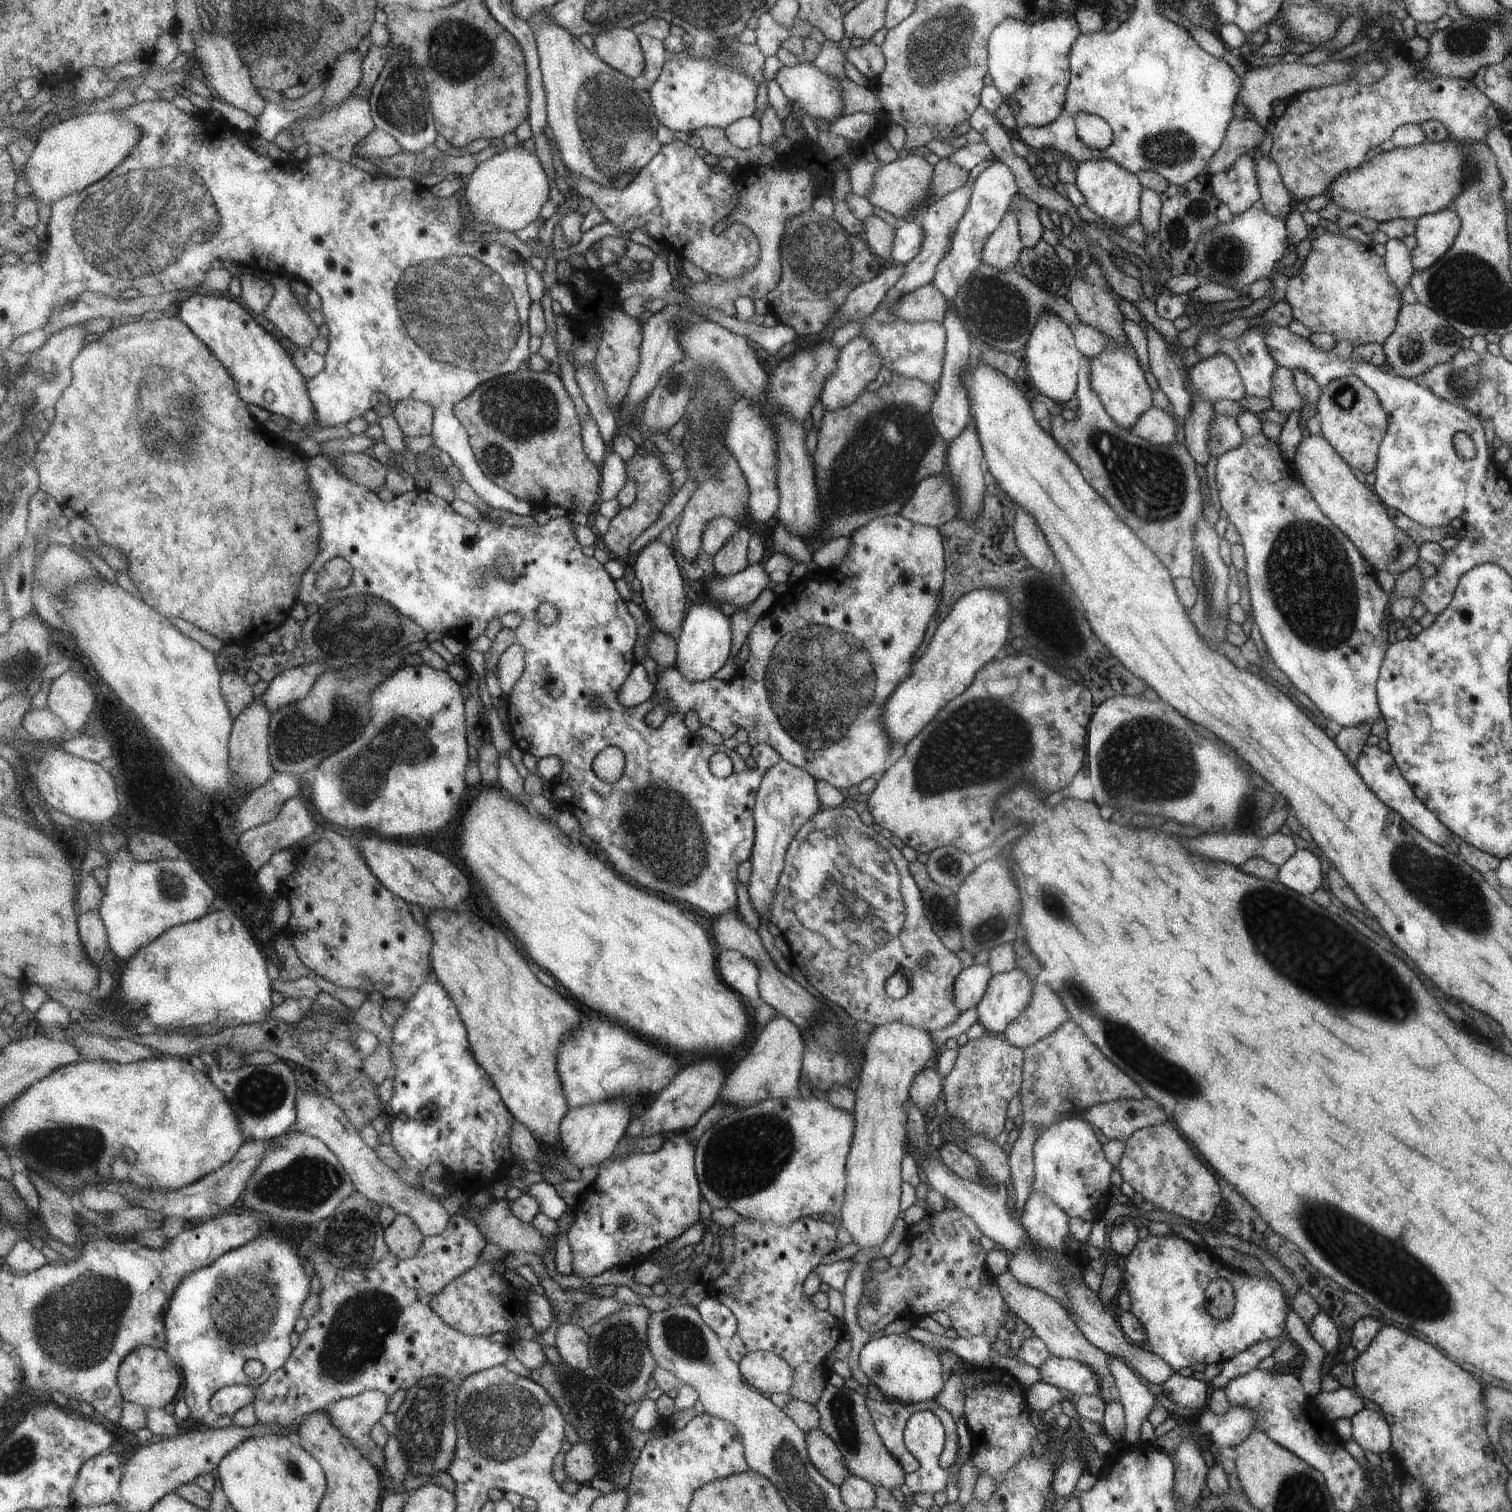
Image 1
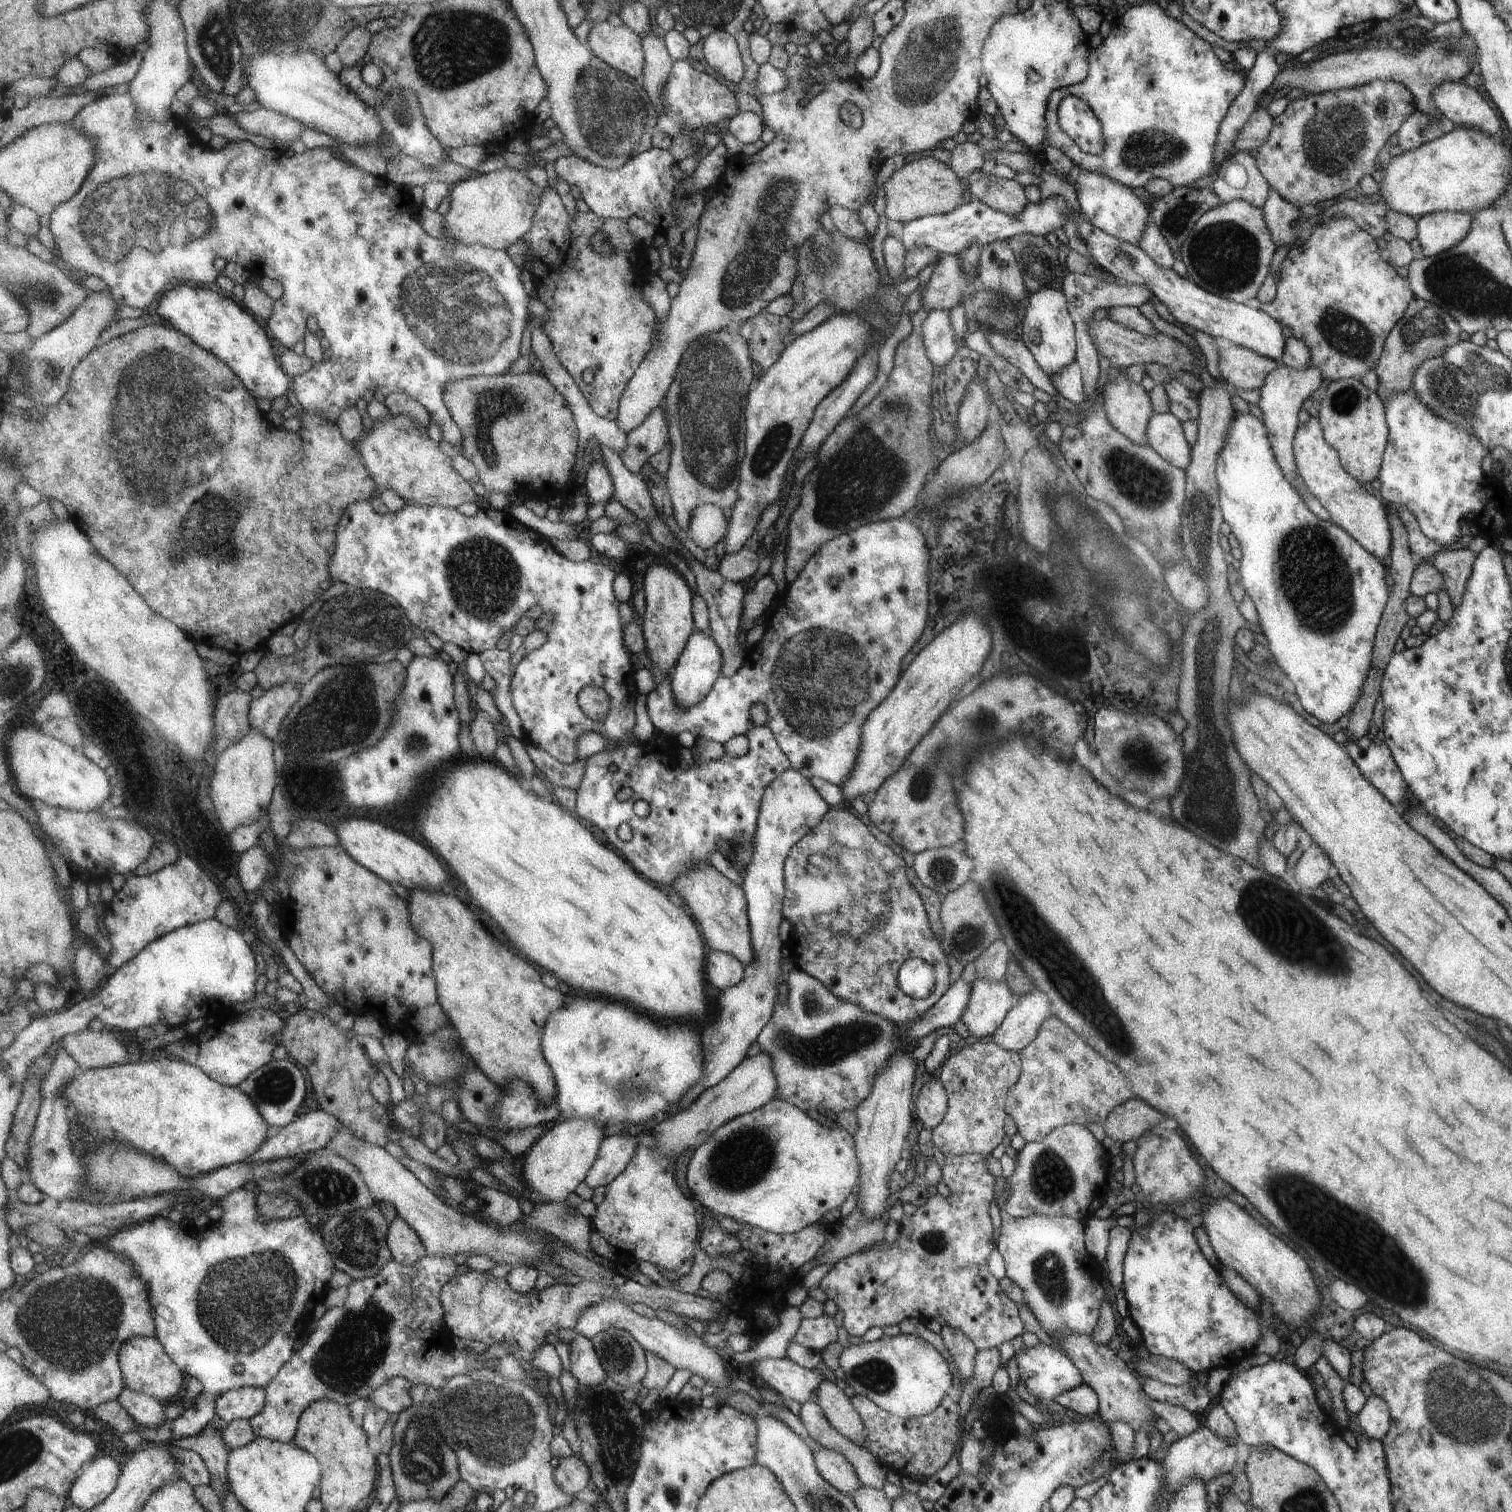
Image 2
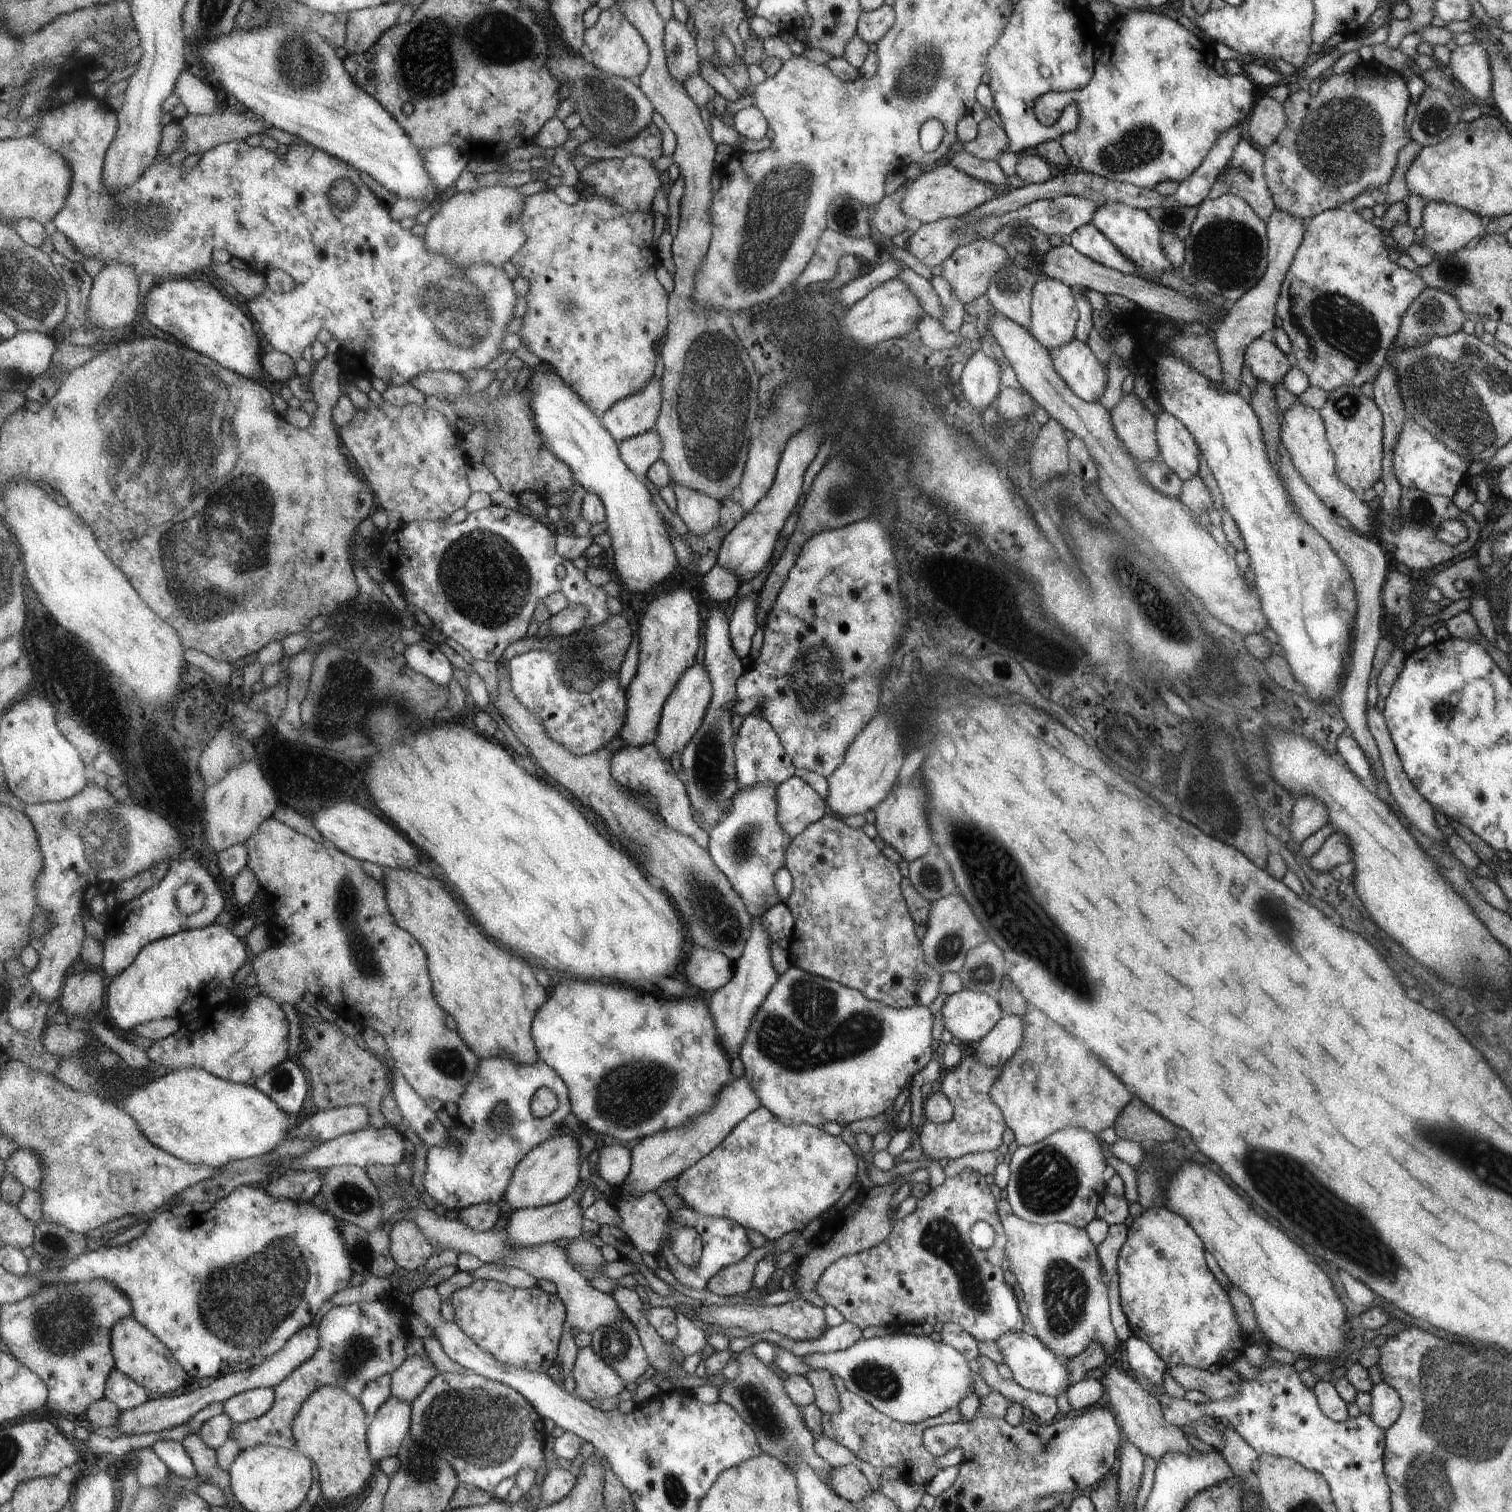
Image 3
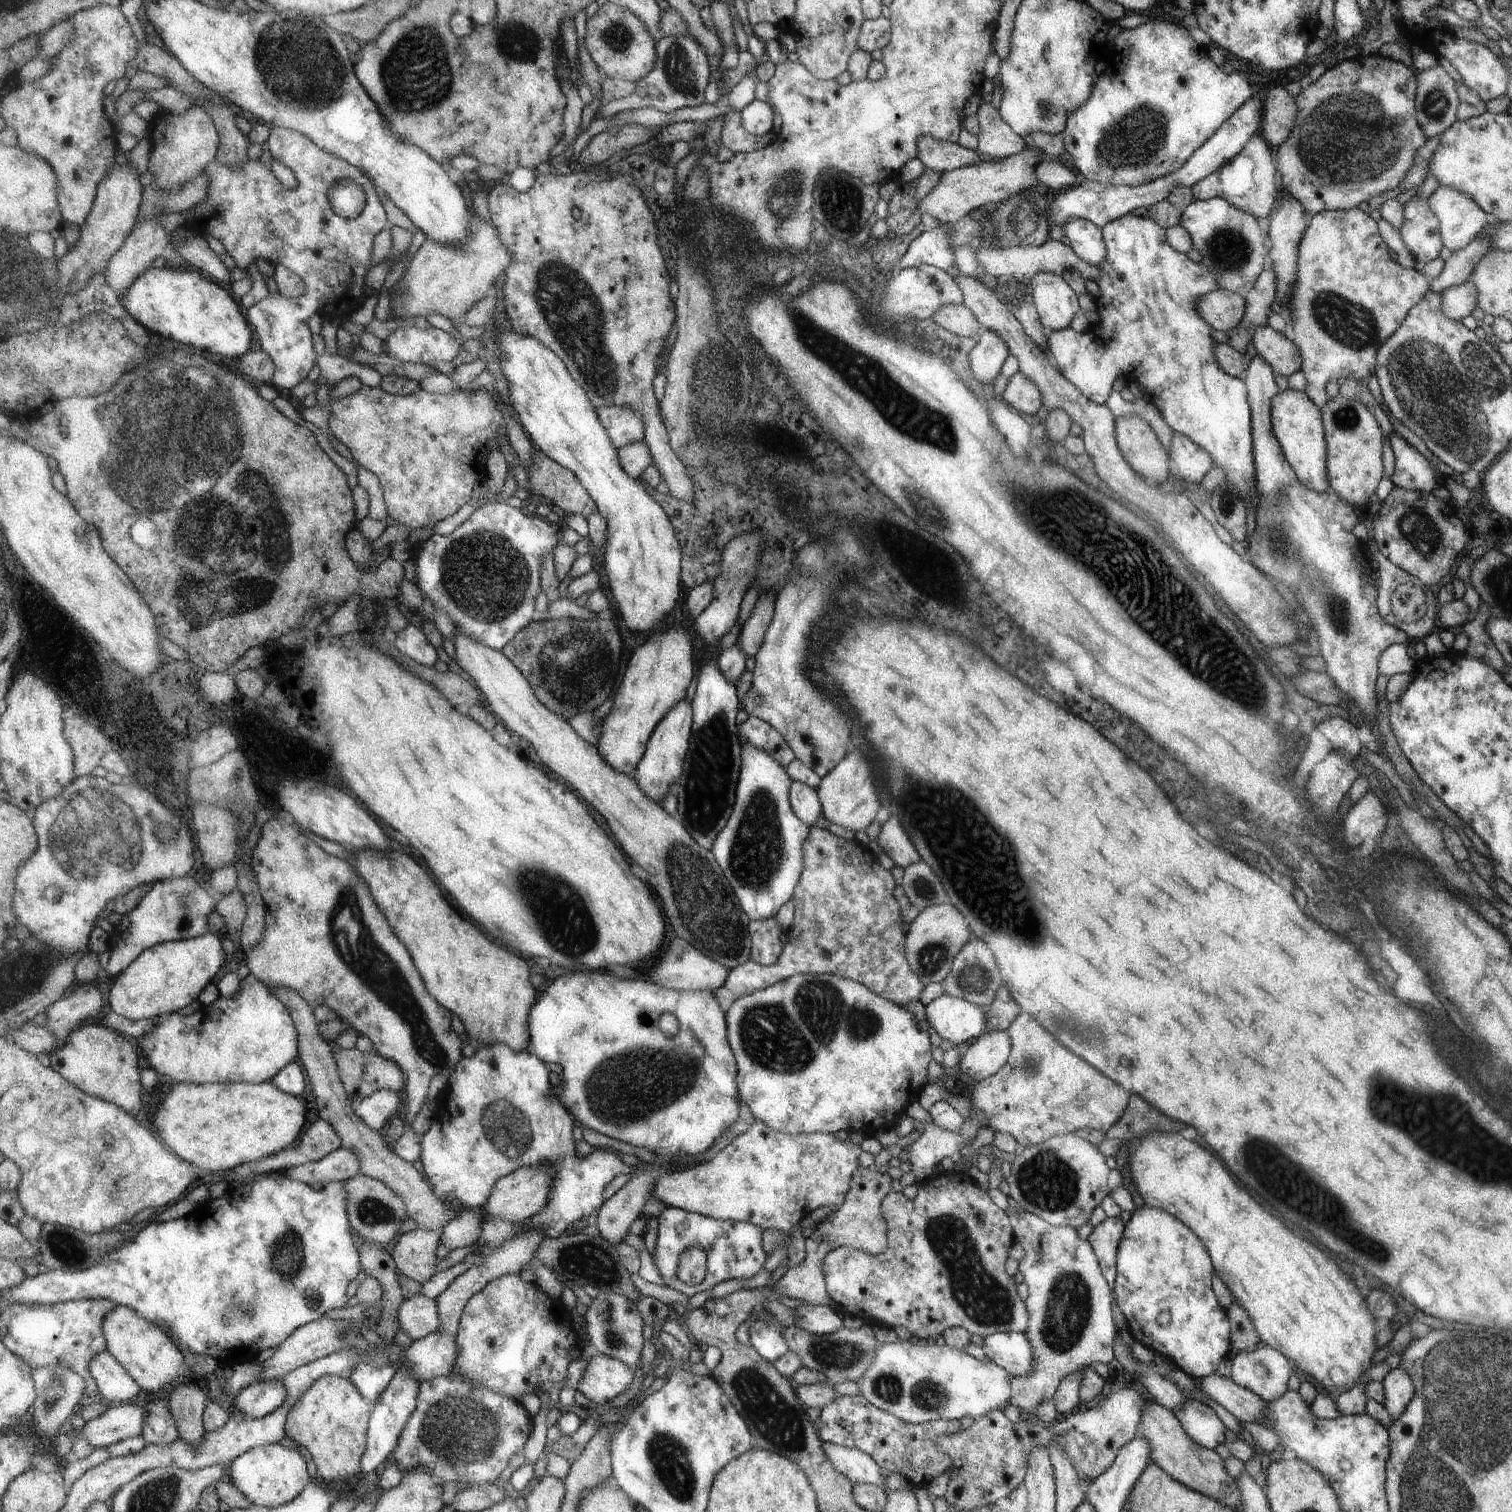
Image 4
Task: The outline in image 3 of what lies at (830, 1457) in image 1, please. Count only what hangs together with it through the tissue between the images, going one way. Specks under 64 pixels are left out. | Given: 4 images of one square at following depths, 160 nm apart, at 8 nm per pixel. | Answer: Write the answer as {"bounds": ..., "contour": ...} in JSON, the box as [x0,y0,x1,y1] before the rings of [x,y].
{"bounds":[829,1463,873,1504],"contour":[[[851,1463],[832,1468],[829,1486],[833,1487],[835,1494],[852,1504],[873,1493],[867,1478]]]}

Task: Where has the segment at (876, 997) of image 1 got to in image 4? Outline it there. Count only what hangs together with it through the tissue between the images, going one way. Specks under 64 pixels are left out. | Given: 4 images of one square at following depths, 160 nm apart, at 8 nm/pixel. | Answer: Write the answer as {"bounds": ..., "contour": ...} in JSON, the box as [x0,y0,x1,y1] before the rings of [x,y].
{"bounds":[722,827,923,1007],"contour":[[[810,827],[803,845],[803,870],[793,892],[794,913],[786,930],[787,941],[773,965],[760,965],[752,960],[731,969],[722,986],[735,996],[764,989],[775,981],[795,973],[832,974],[862,983],[871,992],[905,1007],[911,1000],[919,1001],[923,982],[910,969],[905,955],[906,934],[901,930],[900,906],[894,897],[893,878],[889,869],[879,865],[877,857],[855,839],[833,836],[826,829]]]}

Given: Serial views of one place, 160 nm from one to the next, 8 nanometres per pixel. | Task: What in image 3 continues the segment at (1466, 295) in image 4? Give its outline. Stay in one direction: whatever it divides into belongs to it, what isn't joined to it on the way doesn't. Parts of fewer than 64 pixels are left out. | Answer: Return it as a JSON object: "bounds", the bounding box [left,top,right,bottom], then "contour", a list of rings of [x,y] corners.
{"bounds":[1394,287,1465,350],"contour":[[[1433,287],[1425,288],[1414,298],[1414,301],[1411,301],[1409,309],[1403,313],[1394,342],[1402,350],[1408,349],[1413,345],[1422,345],[1423,342],[1428,341],[1433,335],[1447,336],[1458,331],[1461,329],[1463,320],[1465,318],[1456,296]]]}

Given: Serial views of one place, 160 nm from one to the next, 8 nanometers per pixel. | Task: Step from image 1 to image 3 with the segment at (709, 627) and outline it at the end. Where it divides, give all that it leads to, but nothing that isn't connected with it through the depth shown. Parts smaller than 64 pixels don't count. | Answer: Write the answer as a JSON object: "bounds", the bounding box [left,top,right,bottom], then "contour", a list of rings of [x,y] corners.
{"bounds":[654,662,713,759],"contour":[[[704,662],[703,664],[695,663],[681,677],[664,706],[662,720],[658,728],[658,737],[654,742],[659,747],[664,759],[673,758],[677,751],[682,754],[684,748],[691,742],[703,722],[703,717],[712,699],[713,689],[712,680]]]}

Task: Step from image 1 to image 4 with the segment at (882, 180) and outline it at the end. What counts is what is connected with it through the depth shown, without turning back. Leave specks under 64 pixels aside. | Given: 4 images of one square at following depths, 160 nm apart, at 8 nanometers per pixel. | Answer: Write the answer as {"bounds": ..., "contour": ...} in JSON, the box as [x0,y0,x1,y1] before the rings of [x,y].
{"bounds":[918,147,1049,225],"contour":[[[1025,147],[1017,154],[1002,159],[984,159],[970,165],[941,173],[939,182],[919,201],[918,209],[929,214],[939,223],[952,225],[957,219],[966,216],[982,205],[994,205],[1006,201],[1012,195],[1035,187],[1038,182],[1037,166],[1041,161],[1049,160],[1042,150]]]}

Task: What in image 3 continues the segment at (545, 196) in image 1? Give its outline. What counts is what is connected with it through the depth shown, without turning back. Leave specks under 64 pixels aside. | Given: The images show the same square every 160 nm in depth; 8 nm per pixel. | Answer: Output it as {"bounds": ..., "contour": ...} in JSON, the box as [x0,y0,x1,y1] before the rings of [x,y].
{"bounds":[426,185,528,268],"contour":[[[495,185],[477,189],[468,194],[451,191],[440,211],[426,226],[426,246],[459,265],[491,263],[503,268],[528,239],[522,221],[526,196],[519,194],[515,187]]]}

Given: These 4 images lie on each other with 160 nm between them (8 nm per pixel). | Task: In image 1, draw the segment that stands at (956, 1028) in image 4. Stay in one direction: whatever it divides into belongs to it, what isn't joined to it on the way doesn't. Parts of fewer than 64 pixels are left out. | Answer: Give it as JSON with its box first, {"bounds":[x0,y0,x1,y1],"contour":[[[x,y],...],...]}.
{"bounds":[974,968,1034,1035],"contour":[[[1021,968],[1009,972],[994,974],[987,986],[982,1000],[974,1008],[977,1011],[977,1023],[986,1032],[1001,1035],[1030,1005],[1034,997],[1034,984]]]}

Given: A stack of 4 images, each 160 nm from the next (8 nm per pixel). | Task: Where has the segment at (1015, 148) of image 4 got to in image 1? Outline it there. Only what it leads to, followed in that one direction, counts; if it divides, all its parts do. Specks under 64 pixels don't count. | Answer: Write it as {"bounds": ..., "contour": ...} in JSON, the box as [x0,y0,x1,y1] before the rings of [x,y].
{"bounds":[927,158,968,204],"contour":[[[941,158],[934,165],[933,180],[930,182],[930,195],[927,204],[931,204],[935,198],[943,197],[953,190],[959,189],[967,182],[968,171],[954,166],[948,158]]]}

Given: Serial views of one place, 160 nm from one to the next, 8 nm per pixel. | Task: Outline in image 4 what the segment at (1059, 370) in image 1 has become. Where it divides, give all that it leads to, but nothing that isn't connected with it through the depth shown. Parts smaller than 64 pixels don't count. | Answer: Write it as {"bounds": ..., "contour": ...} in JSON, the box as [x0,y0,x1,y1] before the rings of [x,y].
{"bounds":[1029,272,1077,331],"contour":[[[1036,272],[1029,277],[1039,322],[1051,331],[1066,329],[1077,313],[1077,296],[1058,274]]]}

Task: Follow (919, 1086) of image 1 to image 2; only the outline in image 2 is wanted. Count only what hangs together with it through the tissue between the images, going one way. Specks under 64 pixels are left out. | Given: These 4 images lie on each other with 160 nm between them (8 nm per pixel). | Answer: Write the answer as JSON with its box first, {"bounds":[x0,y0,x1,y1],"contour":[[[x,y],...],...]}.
{"bounds":[915,1077,947,1126],"contour":[[[924,1077],[920,1092],[915,1098],[915,1114],[922,1126],[937,1126],[947,1110],[947,1097],[943,1085],[936,1077]]]}

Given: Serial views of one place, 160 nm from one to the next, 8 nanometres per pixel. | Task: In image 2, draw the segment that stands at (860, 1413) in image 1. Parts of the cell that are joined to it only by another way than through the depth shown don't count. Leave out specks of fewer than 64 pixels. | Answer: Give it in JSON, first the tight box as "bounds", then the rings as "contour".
{"bounds":[813,1379,865,1449],"contour":[[[825,1379],[816,1387],[817,1395],[813,1398],[821,1408],[827,1423],[837,1430],[845,1440],[860,1446],[862,1449],[865,1434],[863,1434],[863,1422],[853,1408],[849,1398],[835,1384]]]}

